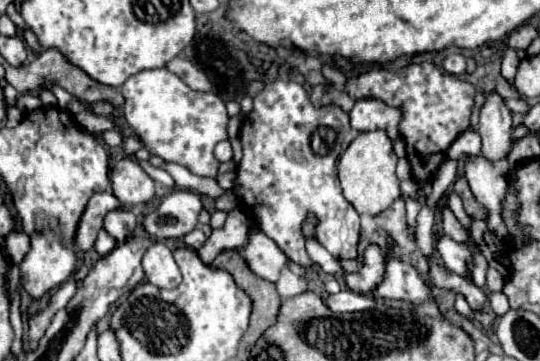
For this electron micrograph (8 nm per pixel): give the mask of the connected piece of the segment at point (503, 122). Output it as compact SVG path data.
M489 93L485 105L481 107L481 119L477 125L477 133L483 139L481 155L495 163L507 157L513 141L513 115L505 107L503 99L497 93Z

